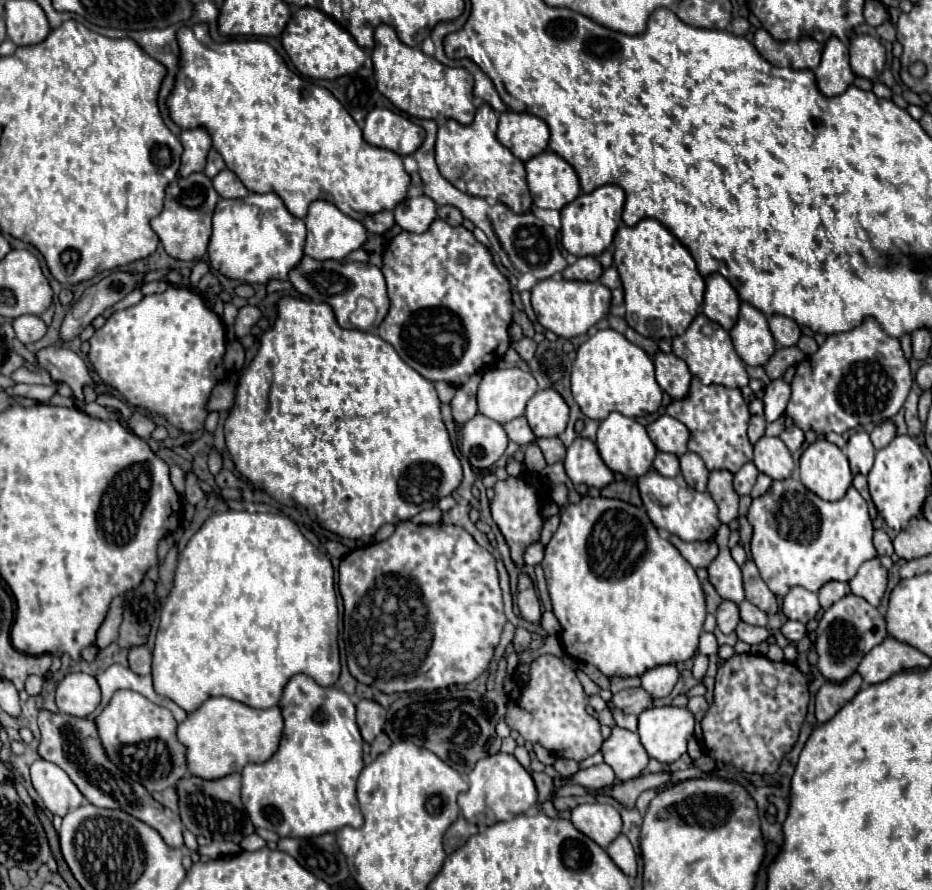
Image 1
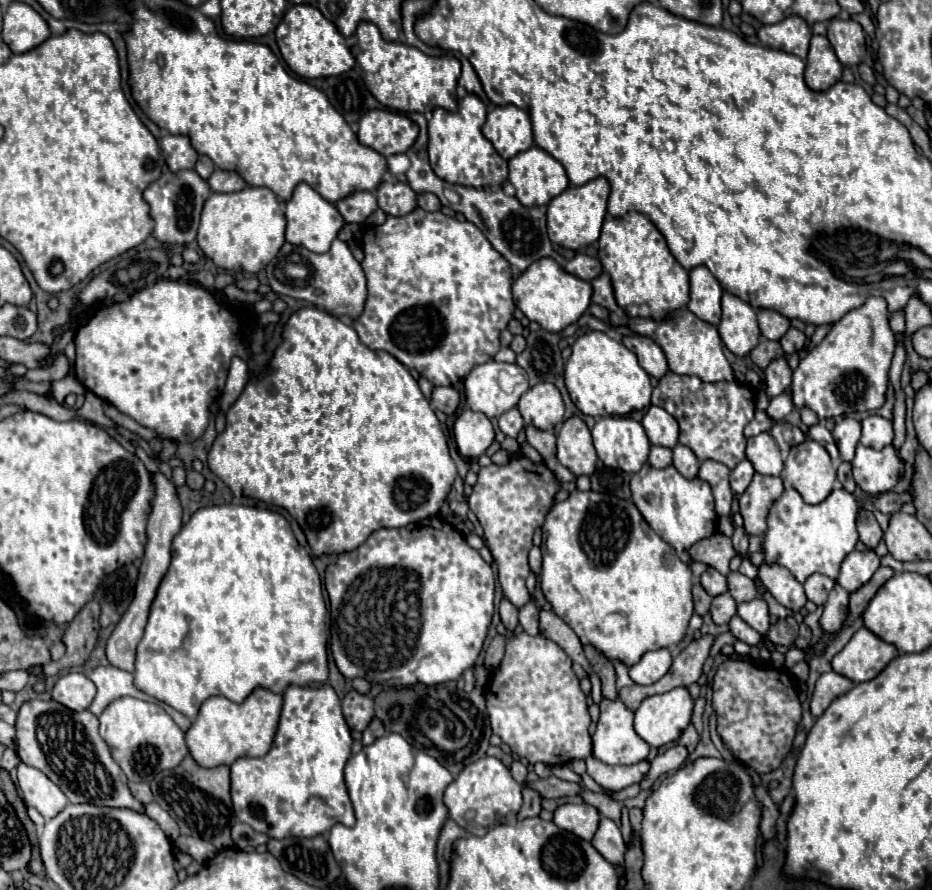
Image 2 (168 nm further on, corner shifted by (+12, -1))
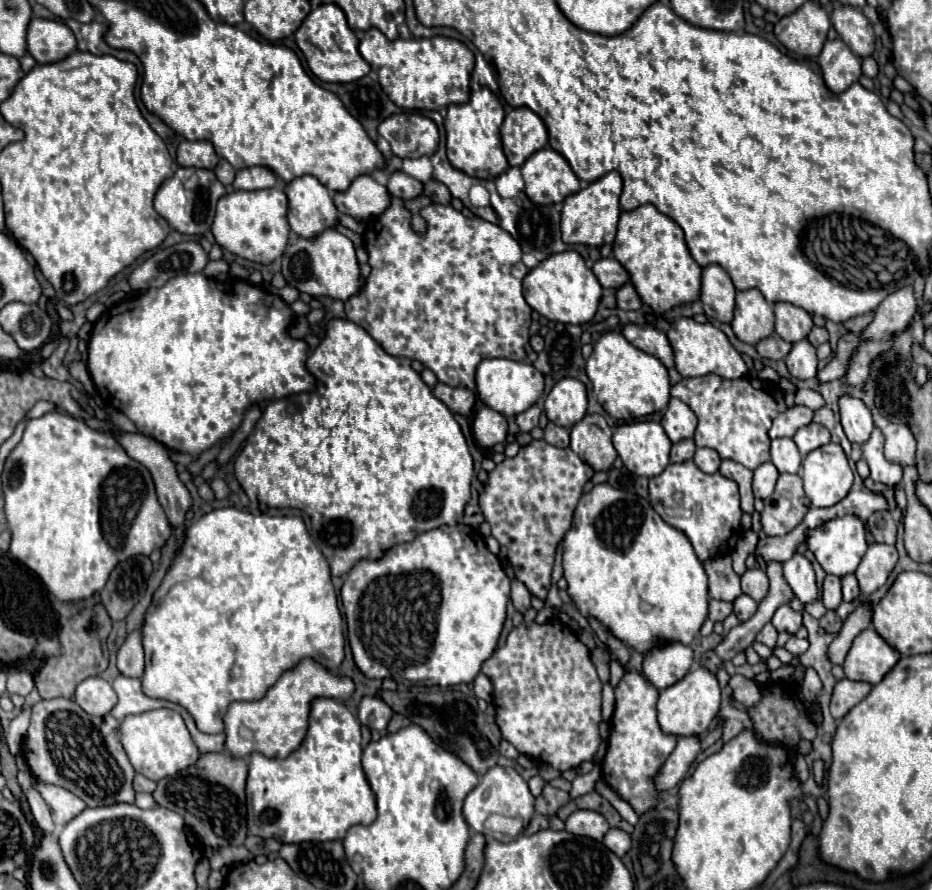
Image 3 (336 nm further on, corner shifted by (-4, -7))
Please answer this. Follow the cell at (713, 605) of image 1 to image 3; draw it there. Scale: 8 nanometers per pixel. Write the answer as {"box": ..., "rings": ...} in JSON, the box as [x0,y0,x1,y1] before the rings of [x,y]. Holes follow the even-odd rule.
{"box":[708,600,732,622],"rings":[[[710,600],[710,610],[708,610],[708,618],[712,622],[722,622],[728,614],[732,612],[732,602],[724,602],[724,600]]]}

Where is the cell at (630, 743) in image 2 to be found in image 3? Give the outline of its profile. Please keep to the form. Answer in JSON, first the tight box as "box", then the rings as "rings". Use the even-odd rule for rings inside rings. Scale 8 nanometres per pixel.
{"box":[602,670,676,814],"rings":[[[630,670],[624,674],[624,678],[620,680],[620,684],[616,688],[616,708],[614,708],[614,716],[612,716],[612,730],[610,730],[608,750],[606,750],[606,756],[602,762],[604,782],[610,788],[614,788],[624,800],[628,800],[630,806],[636,810],[636,814],[642,814],[658,804],[656,790],[652,786],[652,776],[658,772],[664,758],[668,758],[668,754],[676,746],[676,738],[664,734],[656,722],[656,700],[658,700],[658,690],[646,678],[642,678],[640,674],[630,672]]]}

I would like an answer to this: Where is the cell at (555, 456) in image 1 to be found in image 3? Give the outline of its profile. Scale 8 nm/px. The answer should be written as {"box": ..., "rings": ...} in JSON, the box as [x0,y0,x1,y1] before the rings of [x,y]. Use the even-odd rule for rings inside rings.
{"box":[544,422,570,448],"rings":[[[548,422],[546,430],[544,430],[544,440],[556,448],[568,448],[570,444],[570,432],[564,430],[562,426],[556,426],[552,422]]]}

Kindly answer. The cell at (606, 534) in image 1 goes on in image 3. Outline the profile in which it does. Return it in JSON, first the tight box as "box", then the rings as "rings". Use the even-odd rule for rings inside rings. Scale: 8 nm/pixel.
{"box":[562,484,708,654],"rings":[[[598,484],[580,498],[572,526],[562,542],[562,568],[568,582],[568,596],[578,612],[586,618],[596,618],[632,650],[648,654],[656,646],[674,642],[688,646],[700,632],[708,618],[708,576],[686,534],[666,524],[648,500],[616,490],[610,484]]]}

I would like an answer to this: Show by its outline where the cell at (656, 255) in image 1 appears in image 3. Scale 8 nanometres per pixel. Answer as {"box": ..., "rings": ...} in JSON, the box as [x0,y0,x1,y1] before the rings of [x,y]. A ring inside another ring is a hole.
{"box":[612,204,702,314],"rings":[[[644,204],[632,212],[620,214],[612,252],[614,258],[628,270],[630,282],[640,294],[646,310],[664,314],[676,306],[700,300],[702,268],[688,252],[682,228],[672,218],[658,212],[652,204]]]}

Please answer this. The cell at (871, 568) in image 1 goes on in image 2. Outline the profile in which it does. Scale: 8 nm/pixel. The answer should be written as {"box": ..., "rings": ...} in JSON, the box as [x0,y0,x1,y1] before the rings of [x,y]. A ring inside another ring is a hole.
{"box":[838,548,880,592],"rings":[[[870,548],[866,552],[852,550],[842,562],[838,584],[844,590],[854,592],[872,578],[872,574],[878,570],[878,566],[880,566],[880,558],[876,556],[874,550],[870,550]]]}

